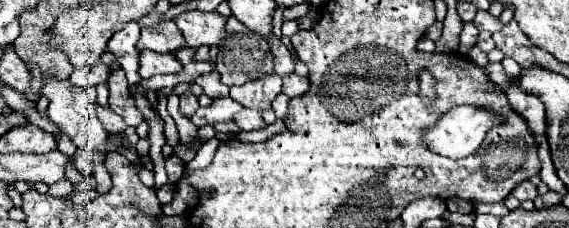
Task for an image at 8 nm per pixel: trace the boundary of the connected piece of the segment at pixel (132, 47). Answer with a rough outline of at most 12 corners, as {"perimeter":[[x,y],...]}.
{"perimeter":[[130,21],[108,41],[108,49],[126,71],[128,87],[140,83],[136,49],[138,21]]}

